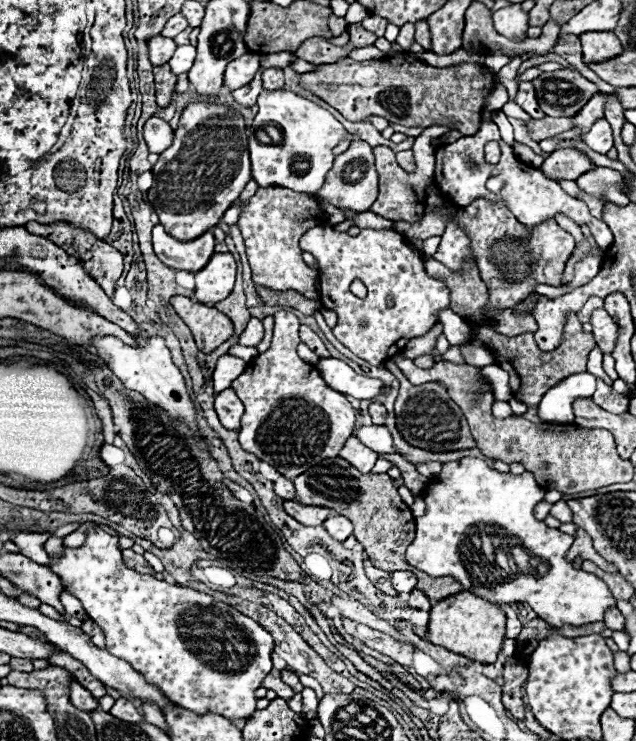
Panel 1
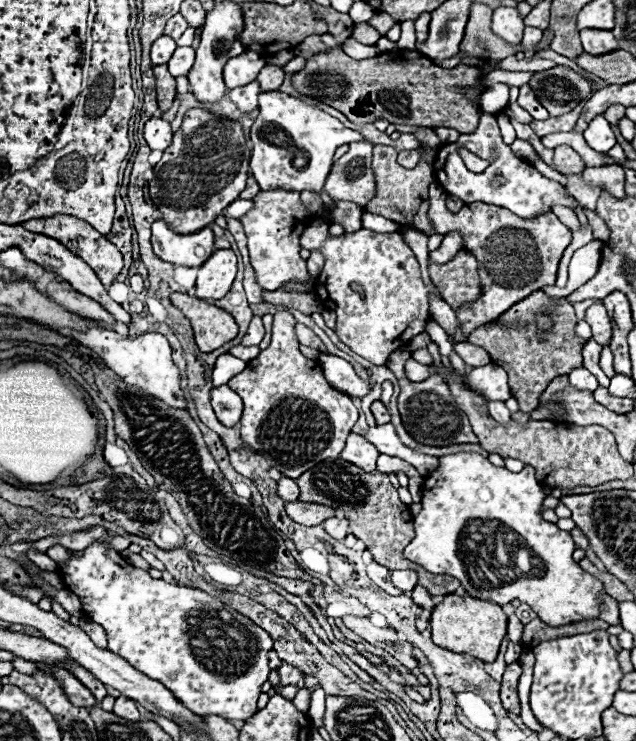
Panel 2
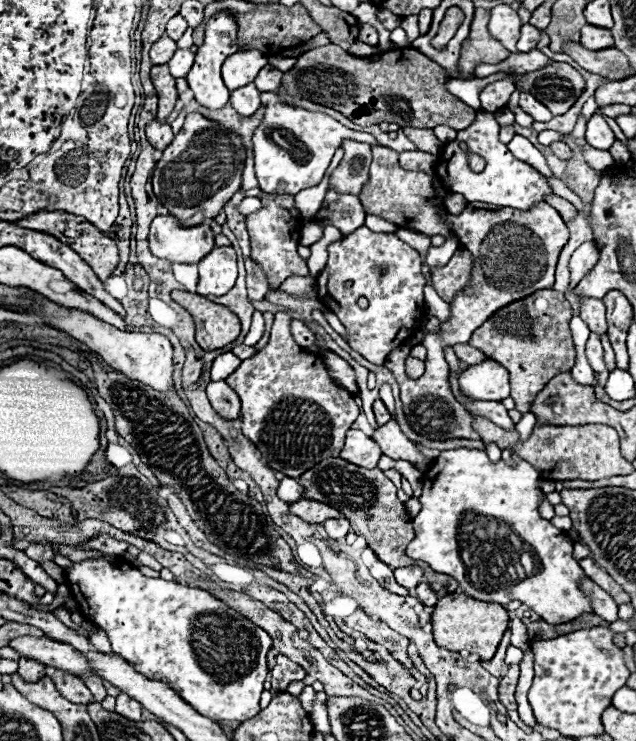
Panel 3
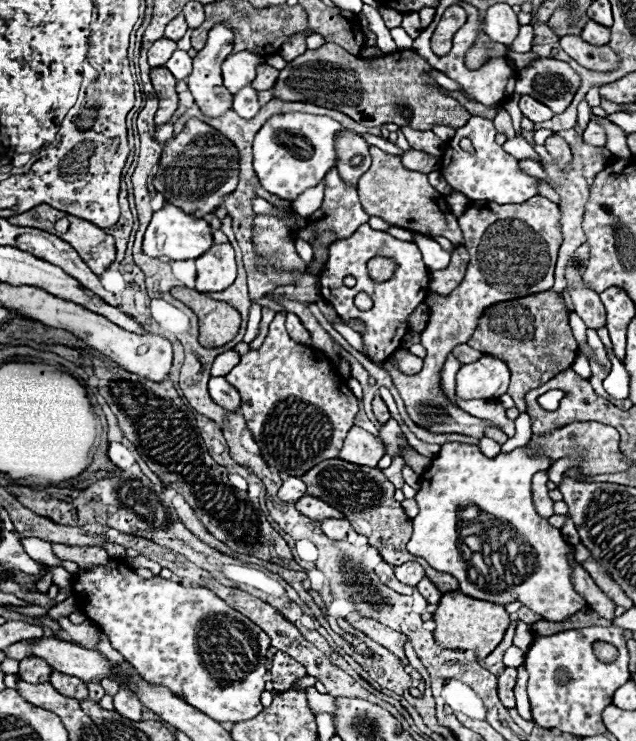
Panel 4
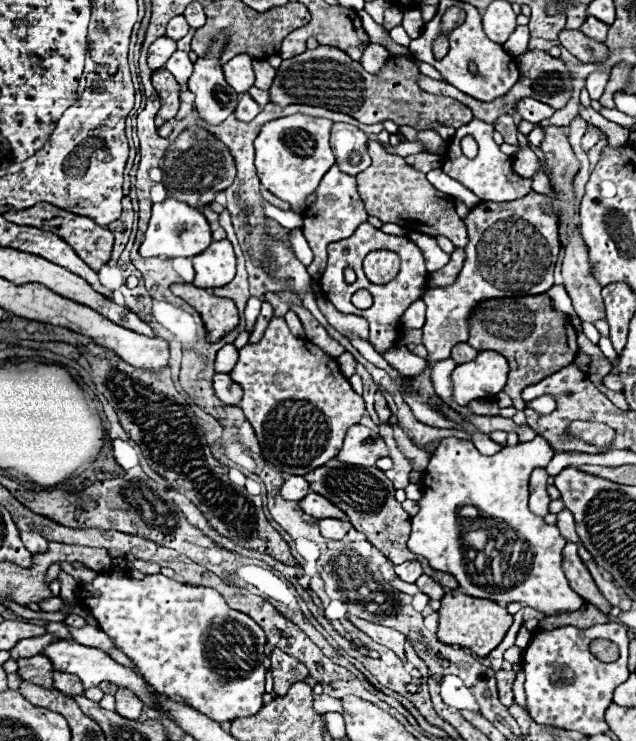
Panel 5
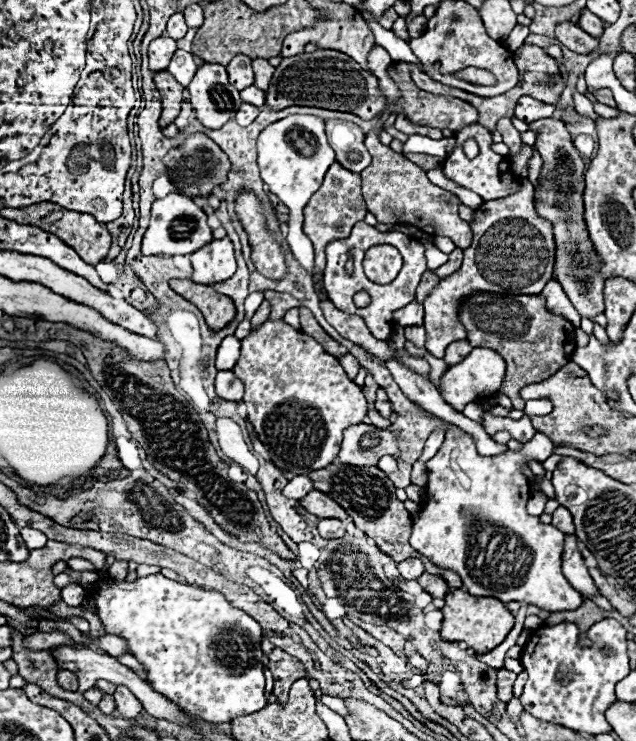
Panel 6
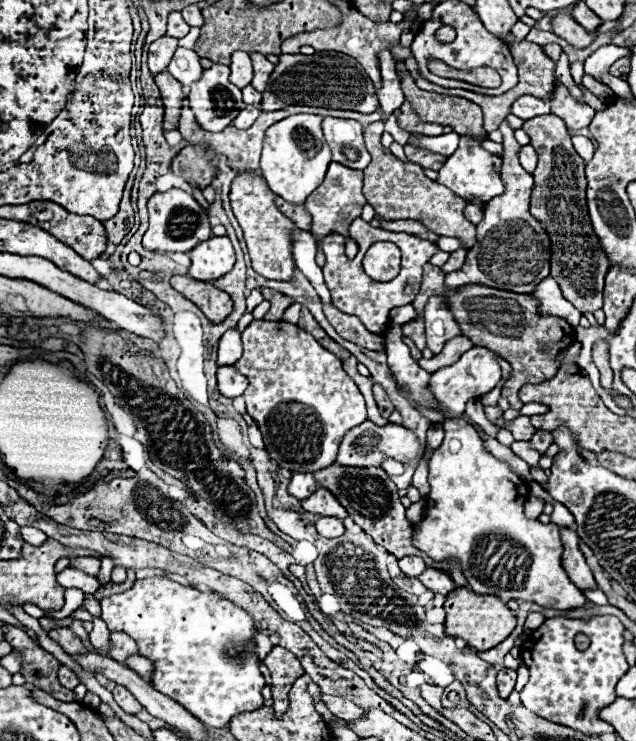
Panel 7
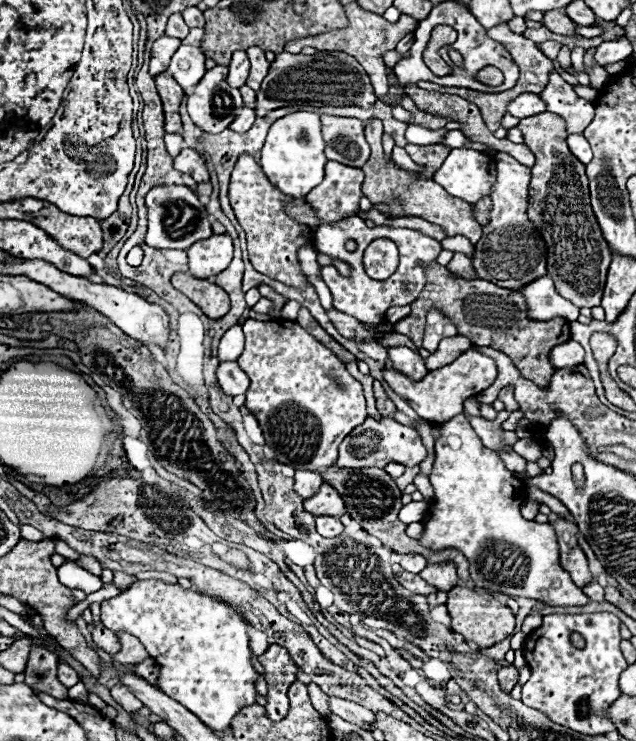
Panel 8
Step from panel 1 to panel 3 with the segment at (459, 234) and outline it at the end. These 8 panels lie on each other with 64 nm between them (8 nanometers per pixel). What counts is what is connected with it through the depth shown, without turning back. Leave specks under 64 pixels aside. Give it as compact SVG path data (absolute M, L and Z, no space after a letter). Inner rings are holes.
M446 240L444 246L430 246L426 252L426 264L430 268L434 266L446 266L446 262L452 258L454 250L458 250L460 242L458 240Z

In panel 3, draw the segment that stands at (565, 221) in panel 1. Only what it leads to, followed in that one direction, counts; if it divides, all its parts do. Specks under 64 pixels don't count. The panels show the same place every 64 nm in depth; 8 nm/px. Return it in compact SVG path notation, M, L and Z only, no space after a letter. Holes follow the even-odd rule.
M550 194L550 196L546 198L546 202L552 204L552 206L560 212L560 216L562 216L564 220L572 220L572 218L576 216L576 208L574 208L568 200L564 200L564 198L556 196L556 194Z

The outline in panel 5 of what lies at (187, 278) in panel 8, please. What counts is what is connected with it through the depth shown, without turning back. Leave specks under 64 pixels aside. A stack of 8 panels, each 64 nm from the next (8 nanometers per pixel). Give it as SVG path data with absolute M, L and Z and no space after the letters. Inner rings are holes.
M186 282L172 284L170 290L198 310L198 314L204 320L210 340L222 338L226 332L230 332L240 322L238 310L236 310L234 302L230 302L228 298L218 298L210 290L198 288L198 286L186 284Z

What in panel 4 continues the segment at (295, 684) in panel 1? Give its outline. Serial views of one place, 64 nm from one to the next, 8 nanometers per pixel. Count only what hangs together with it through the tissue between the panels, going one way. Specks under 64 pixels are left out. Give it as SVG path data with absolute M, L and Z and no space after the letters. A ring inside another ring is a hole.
M278 650L274 654L270 676L272 676L274 690L276 692L286 692L286 690L290 690L294 686L296 680L306 676L306 668L300 662L296 662L294 658L290 658L288 654Z

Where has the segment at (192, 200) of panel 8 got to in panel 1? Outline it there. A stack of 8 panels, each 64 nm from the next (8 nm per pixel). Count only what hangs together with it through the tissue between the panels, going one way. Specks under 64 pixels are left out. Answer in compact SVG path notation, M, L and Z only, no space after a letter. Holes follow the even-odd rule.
M156 224L152 228L152 244L156 256L166 266L188 272L196 272L202 266L206 266L210 254L214 254L214 236L210 230L190 242L182 242L170 236L160 224Z

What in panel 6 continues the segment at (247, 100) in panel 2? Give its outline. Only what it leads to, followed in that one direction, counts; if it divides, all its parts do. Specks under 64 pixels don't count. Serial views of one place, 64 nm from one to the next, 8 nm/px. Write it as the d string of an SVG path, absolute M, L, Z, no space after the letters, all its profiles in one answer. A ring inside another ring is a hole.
M242 102L240 110L236 112L236 122L240 126L250 126L250 122L254 122L254 118L260 114L260 108L258 106L252 106L252 104L246 104Z

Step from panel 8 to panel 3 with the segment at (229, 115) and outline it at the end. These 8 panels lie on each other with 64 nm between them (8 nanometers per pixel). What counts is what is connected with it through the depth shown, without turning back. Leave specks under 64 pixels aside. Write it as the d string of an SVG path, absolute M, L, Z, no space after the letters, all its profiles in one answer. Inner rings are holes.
M220 12L220 14L216 14L214 18L208 20L204 44L198 48L194 66L192 66L190 74L186 76L188 86L192 88L194 98L196 98L198 104L202 104L202 106L206 106L206 108L210 108L210 110L220 110L220 108L224 108L224 106L230 102L230 92L226 90L226 86L224 86L224 82L222 82L220 66L222 66L222 62L224 62L230 54L234 54L234 52L238 52L234 16L232 16L232 14L226 14L226 12Z

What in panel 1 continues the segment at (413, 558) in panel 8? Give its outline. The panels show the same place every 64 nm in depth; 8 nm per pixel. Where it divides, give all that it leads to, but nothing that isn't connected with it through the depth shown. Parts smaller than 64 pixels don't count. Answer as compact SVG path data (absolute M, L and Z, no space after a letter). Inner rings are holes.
M398 570L392 572L392 586L402 594L402 592L410 592L416 586L416 576L408 570Z

